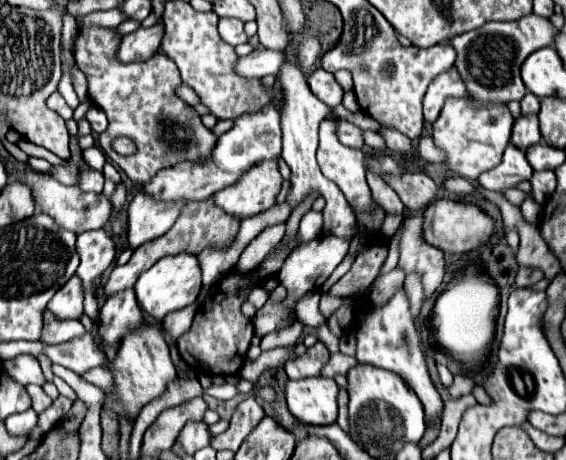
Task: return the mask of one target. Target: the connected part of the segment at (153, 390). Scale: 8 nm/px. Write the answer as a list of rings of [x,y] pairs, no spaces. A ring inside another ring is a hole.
[[[146,323],[146,329],[142,329],[142,333],[136,333],[134,337],[126,337],[126,341],[122,341],[122,349],[118,349],[116,359],[108,363],[108,367],[110,367],[114,385],[112,385],[112,391],[104,395],[102,407],[114,411],[118,417],[125,415],[126,419],[136,419],[144,405],[162,397],[168,389],[168,383],[174,381],[178,375],[170,361],[168,345],[160,329],[150,327],[148,323]]]

